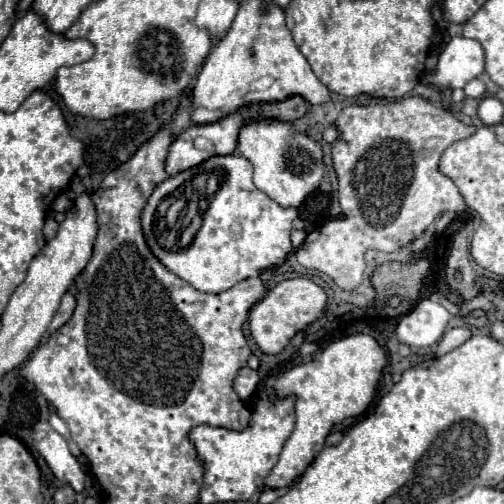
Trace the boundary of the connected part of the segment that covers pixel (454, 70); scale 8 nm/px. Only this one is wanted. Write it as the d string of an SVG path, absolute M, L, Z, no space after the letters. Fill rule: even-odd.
M464 36L450 38L440 52L436 74L426 74L426 80L440 88L464 88L466 82L478 78L484 72L484 48L478 40Z

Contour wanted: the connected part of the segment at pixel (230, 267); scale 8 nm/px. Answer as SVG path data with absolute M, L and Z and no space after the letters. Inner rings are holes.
M214 156L206 160L204 164L184 170L176 176L170 176L164 180L148 198L148 204L142 214L142 230L146 236L146 242L150 250L160 258L160 262L174 272L178 278L186 280L200 292L224 292L232 288L234 284L258 276L264 268L282 264L292 250L290 244L290 232L292 232L292 220L298 216L296 208L280 208L272 198L268 198L264 192L260 192L252 182L252 164L240 156ZM214 176L216 188L208 186L204 188L204 180ZM196 214L206 214L206 222L198 220L192 222Z

